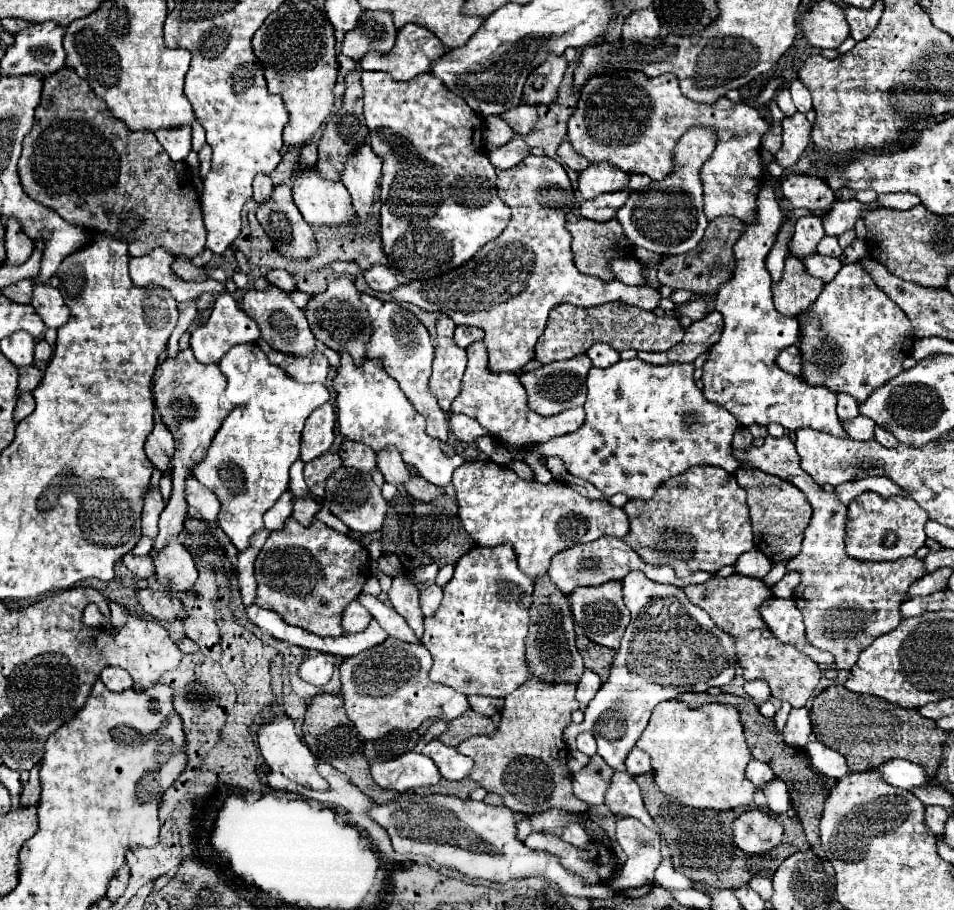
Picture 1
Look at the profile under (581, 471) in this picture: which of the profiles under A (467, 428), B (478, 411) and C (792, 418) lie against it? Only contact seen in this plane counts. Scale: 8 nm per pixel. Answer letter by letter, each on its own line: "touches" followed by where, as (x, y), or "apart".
A: apart
B: touches (566, 433)
C: touches (721, 407)

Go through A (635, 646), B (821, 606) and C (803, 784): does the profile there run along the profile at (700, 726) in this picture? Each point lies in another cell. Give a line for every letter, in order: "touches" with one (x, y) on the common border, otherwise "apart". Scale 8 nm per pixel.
A: touches (650, 715)
B: apart
C: touches (728, 704)

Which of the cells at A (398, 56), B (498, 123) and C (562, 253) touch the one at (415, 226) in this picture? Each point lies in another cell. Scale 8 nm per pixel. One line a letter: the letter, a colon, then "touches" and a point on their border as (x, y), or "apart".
A: touches (392, 77)
B: touches (483, 134)
C: touches (483, 246)

